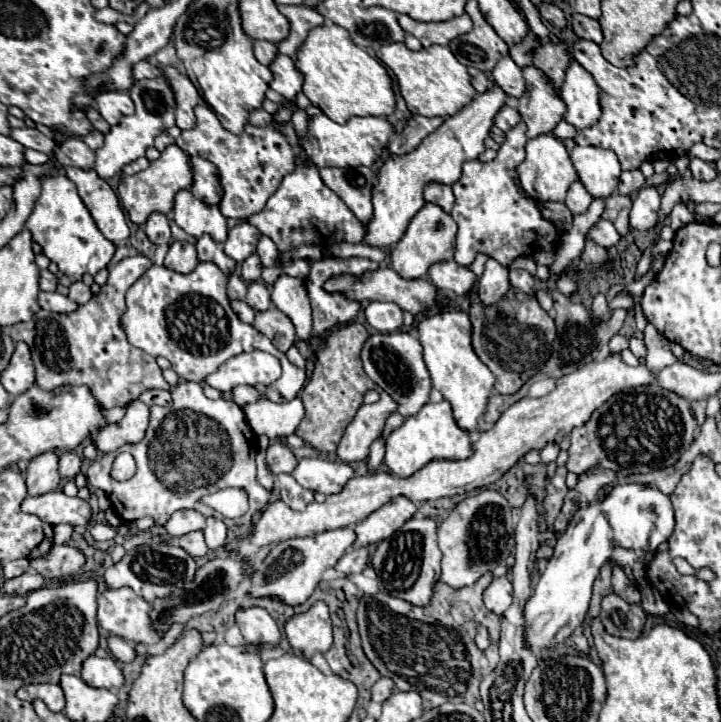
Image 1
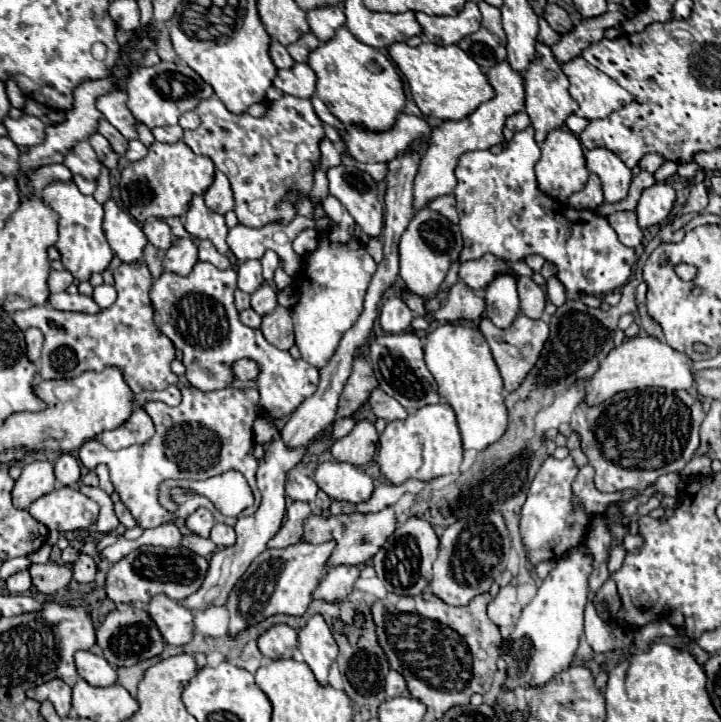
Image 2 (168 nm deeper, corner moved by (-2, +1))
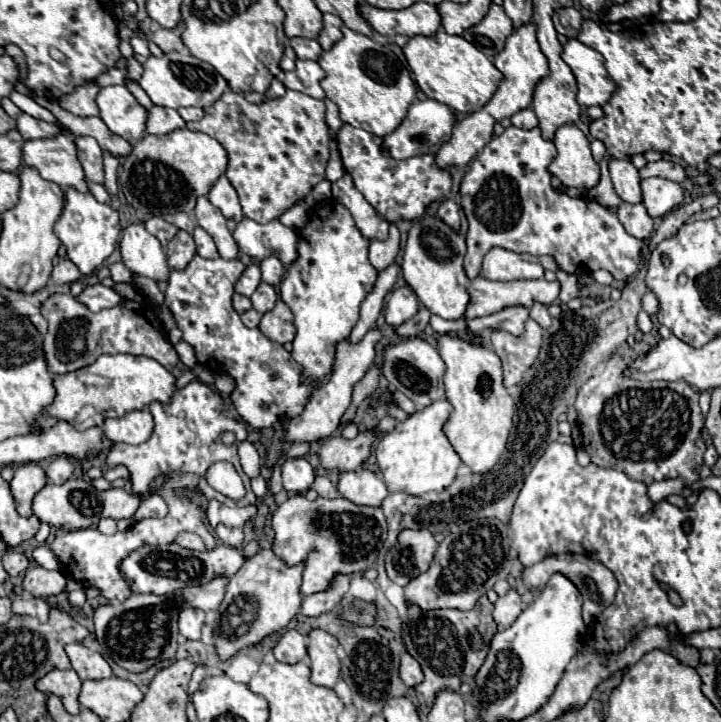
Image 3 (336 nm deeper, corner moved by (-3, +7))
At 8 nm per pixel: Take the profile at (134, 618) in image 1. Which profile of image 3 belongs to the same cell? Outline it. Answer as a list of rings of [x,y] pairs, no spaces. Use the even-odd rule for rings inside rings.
[[[183,609],[179,613],[179,633],[185,639],[199,639],[201,637],[201,625],[203,625],[205,613],[201,609]]]

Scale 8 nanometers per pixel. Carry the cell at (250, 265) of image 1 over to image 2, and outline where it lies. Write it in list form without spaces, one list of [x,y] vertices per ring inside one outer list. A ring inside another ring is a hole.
[[[244,261],[238,265],[238,289],[252,295],[264,283],[260,261]]]

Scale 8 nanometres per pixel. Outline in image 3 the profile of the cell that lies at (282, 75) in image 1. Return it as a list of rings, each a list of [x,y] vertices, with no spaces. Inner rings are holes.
[[[297,61],[297,69],[291,73],[283,73],[279,79],[287,89],[305,93],[315,99],[325,99],[325,93],[319,85],[319,81],[325,77],[325,71],[321,71],[317,61]]]

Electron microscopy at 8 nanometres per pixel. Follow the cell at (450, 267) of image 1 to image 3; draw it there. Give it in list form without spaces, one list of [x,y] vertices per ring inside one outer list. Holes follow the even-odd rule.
[[[493,247],[483,259],[481,277],[503,283],[517,279],[541,279],[543,265],[533,255],[521,255],[501,247]]]

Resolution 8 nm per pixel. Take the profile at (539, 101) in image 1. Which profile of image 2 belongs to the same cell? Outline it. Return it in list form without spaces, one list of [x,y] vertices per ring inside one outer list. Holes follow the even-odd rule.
[[[536,43],[536,55],[530,67],[524,73],[524,89],[526,89],[526,113],[532,119],[532,127],[536,129],[536,143],[540,145],[552,129],[564,127],[568,115],[576,113],[576,101],[568,93],[568,77],[560,69],[552,49],[544,43]]]

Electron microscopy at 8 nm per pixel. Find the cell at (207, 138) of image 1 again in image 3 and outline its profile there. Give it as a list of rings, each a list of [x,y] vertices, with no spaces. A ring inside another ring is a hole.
[[[225,91],[213,105],[205,107],[205,117],[195,123],[187,123],[191,131],[201,131],[213,139],[217,139],[227,151],[227,179],[235,187],[241,199],[243,215],[257,221],[269,223],[279,219],[293,203],[303,201],[311,189],[325,179],[325,163],[329,159],[329,127],[325,123],[325,103],[321,99],[313,99],[299,91],[287,91],[279,99],[265,101],[261,105],[253,105],[245,101],[241,93]]]

